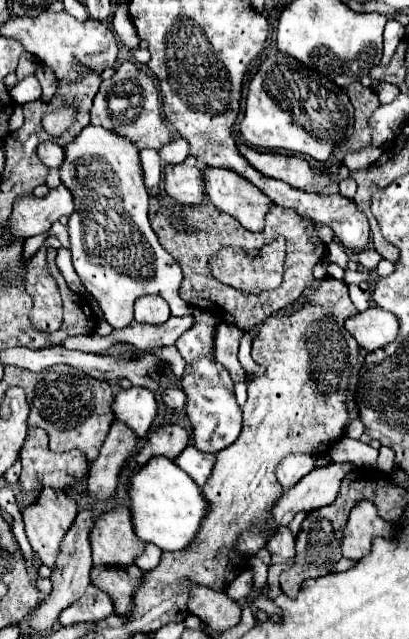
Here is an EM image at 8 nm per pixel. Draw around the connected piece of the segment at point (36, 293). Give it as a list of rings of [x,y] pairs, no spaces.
[[[51,235],[47,243],[29,259],[25,289],[34,301],[29,313],[32,325],[39,331],[51,333],[63,323],[63,307],[61,307],[59,287],[51,277],[51,273],[47,271],[45,251],[49,245],[57,249],[61,243],[55,235]]]

